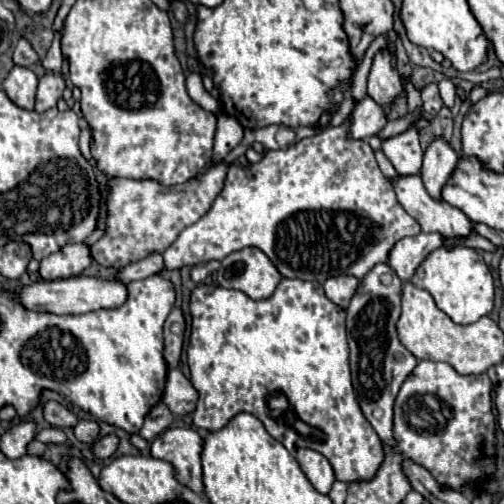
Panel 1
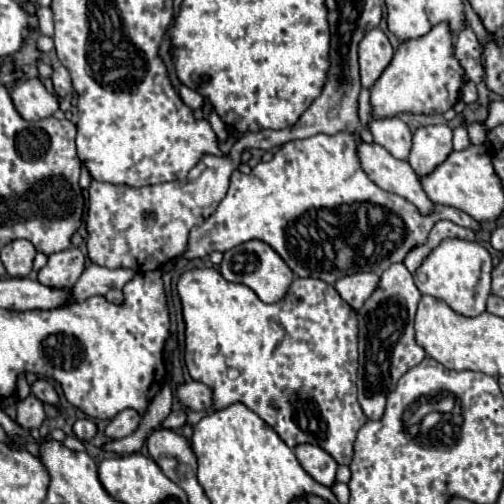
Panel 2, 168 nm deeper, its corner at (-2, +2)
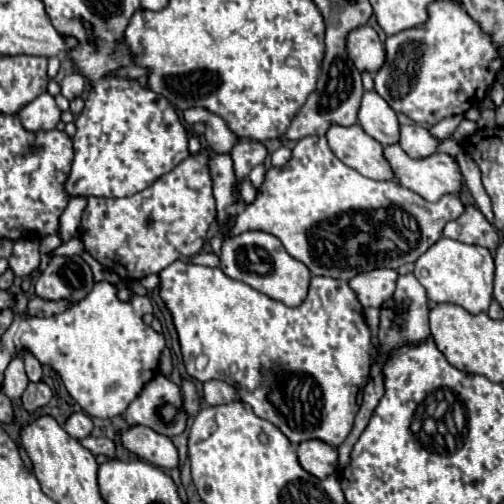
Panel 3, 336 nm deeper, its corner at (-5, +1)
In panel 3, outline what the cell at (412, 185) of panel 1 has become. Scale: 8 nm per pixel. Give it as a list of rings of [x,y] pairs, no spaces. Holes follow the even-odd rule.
[[[332,124],[326,132],[330,150],[350,168],[372,180],[396,180],[390,164],[382,156],[382,144],[372,140],[360,124],[348,128]]]

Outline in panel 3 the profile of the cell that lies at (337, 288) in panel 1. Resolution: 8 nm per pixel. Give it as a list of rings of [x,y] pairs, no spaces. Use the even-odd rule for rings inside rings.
[[[376,268],[372,272],[364,272],[350,280],[352,290],[358,294],[358,300],[364,308],[380,308],[384,300],[388,300],[396,288],[398,272],[392,268]]]

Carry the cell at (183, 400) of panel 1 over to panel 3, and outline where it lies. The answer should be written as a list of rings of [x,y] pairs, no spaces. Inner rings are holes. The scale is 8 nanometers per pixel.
[[[208,380],[204,382],[204,402],[210,406],[216,404],[228,404],[238,398],[238,392],[234,386],[230,386],[224,380]]]

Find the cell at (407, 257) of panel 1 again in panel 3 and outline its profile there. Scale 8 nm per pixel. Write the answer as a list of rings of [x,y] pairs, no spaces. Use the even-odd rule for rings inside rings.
[[[472,204],[464,210],[464,214],[458,220],[452,220],[446,224],[444,236],[464,242],[464,244],[484,246],[488,250],[494,250],[498,246],[498,234],[494,230],[494,226]]]

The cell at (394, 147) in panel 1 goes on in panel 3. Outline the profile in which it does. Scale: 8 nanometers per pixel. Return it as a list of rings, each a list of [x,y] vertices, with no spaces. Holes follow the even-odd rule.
[[[374,90],[364,92],[362,96],[360,108],[358,108],[358,124],[364,128],[366,134],[370,134],[382,146],[398,142],[400,124],[398,124],[396,112]]]

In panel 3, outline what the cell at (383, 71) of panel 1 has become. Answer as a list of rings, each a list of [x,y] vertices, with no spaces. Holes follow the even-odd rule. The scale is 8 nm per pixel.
[[[368,24],[354,28],[348,34],[346,52],[360,72],[368,70],[370,74],[374,74],[384,64],[384,58],[386,58],[384,46],[382,46],[376,30]]]

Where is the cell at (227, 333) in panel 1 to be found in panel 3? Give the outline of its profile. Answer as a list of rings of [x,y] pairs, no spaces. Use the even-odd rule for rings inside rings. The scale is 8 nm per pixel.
[[[176,260],[158,276],[160,298],[172,314],[184,366],[192,378],[200,382],[224,380],[236,386],[240,400],[250,404],[256,416],[278,426],[292,444],[318,438],[338,448],[344,442],[354,426],[354,416],[360,410],[358,396],[362,396],[372,364],[368,354],[370,328],[364,318],[364,308],[346,280],[312,276],[306,300],[300,306],[290,308],[256,292],[248,284],[224,276],[220,268]],[[198,354],[208,356],[208,366],[202,372],[194,368],[194,358]],[[230,364],[238,366],[236,374],[230,372]]]

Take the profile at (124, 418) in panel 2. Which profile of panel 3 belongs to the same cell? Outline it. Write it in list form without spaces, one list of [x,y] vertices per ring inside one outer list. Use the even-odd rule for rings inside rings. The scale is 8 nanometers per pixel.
[[[156,374],[136,396],[126,410],[128,424],[150,426],[168,438],[174,438],[186,430],[188,414],[182,406],[182,392],[164,374]]]

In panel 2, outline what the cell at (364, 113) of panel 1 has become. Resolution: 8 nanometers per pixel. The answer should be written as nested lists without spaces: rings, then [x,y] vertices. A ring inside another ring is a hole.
[[[439,23],[427,35],[423,35],[419,39],[405,41],[399,45],[399,49],[395,49],[393,61],[383,71],[383,75],[377,79],[377,83],[371,87],[371,117],[373,119],[387,119],[387,117],[401,115],[405,111],[411,111],[411,113],[435,113],[435,111],[445,113],[459,99],[461,75],[463,75],[463,69],[461,69],[459,61],[453,57],[453,33],[449,31],[447,23]]]

